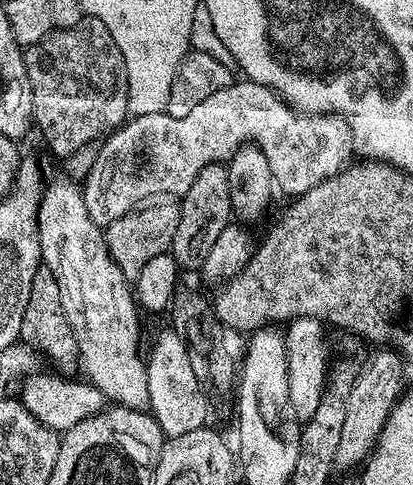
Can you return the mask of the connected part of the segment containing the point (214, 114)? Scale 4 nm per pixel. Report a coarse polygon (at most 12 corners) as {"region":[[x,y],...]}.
{"region":[[234,80],[187,116],[130,117],[81,195],[104,228],[246,144],[276,189],[350,165],[353,130]]}

